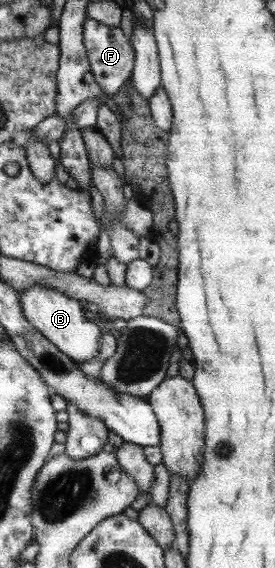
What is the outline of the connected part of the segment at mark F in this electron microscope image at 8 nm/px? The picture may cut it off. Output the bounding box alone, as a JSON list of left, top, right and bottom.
[83,18,135,99]

